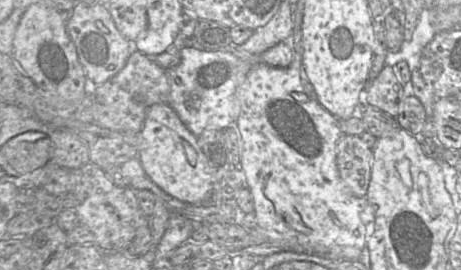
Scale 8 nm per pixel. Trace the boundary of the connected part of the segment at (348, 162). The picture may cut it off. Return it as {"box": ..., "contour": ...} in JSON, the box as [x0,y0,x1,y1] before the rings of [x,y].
{"box":[337,135,373,197],"contour":[[[342,135],[337,145],[337,168],[351,192],[365,197],[373,162],[372,150],[358,135]]]}

